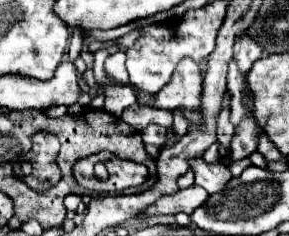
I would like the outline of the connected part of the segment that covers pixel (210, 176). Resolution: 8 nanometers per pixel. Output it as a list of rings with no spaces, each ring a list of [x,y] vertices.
[[[202,157],[190,161],[194,175],[196,175],[196,185],[204,187],[208,193],[218,193],[226,189],[226,183],[232,179],[228,167],[222,167],[220,163],[206,163]]]

